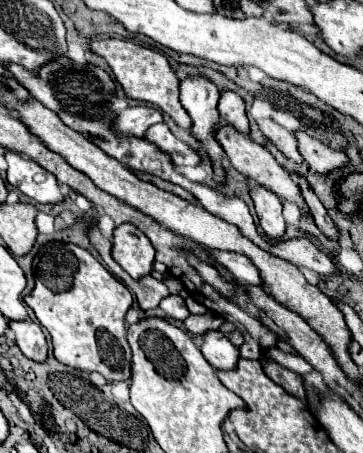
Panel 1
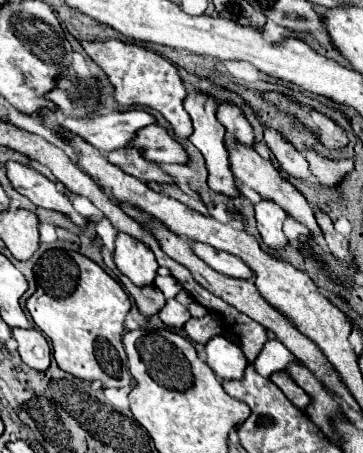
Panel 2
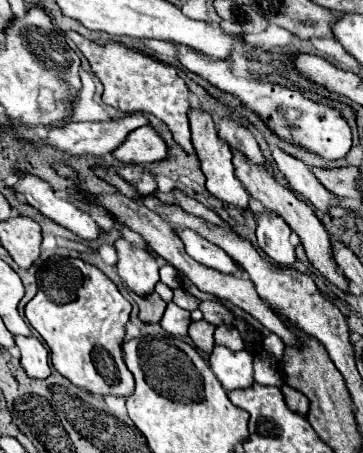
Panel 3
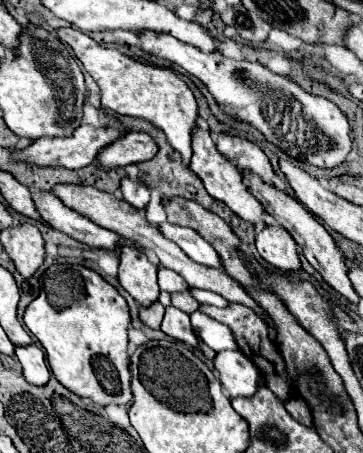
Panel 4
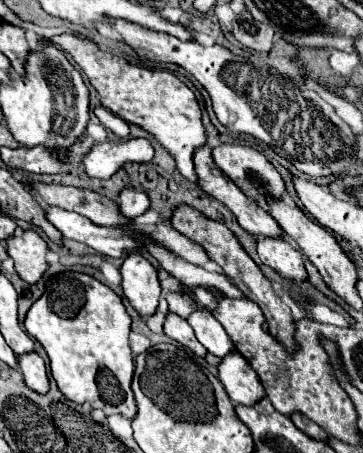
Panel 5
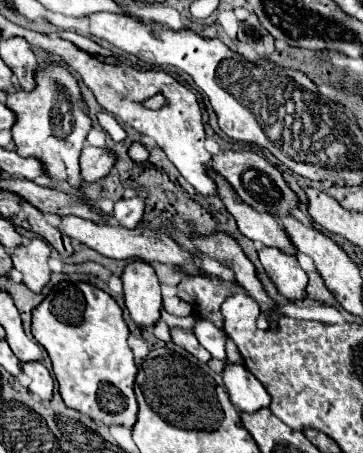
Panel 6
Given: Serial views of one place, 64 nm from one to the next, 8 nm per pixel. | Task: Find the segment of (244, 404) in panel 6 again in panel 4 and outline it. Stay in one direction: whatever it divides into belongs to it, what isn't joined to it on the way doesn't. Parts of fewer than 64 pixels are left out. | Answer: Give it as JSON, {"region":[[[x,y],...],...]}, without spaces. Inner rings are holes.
{"region":[[[240,350],[218,352],[214,368],[230,398],[252,398],[260,388],[260,372]]]}

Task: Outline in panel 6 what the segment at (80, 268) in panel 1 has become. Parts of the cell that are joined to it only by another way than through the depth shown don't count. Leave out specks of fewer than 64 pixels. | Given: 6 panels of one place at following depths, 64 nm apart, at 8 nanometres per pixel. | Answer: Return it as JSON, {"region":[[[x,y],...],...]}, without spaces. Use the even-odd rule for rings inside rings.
{"region":[[[62,282],[60,286],[68,286],[68,288],[54,288],[48,294],[48,298],[38,308],[34,308],[32,336],[40,346],[46,348],[52,360],[52,372],[60,384],[60,394],[66,406],[82,414],[88,414],[92,420],[98,420],[104,426],[118,424],[118,426],[132,428],[138,414],[138,402],[134,396],[134,378],[138,368],[134,364],[134,356],[128,346],[130,332],[122,318],[120,306],[112,300],[110,294],[84,282],[78,284]]]}

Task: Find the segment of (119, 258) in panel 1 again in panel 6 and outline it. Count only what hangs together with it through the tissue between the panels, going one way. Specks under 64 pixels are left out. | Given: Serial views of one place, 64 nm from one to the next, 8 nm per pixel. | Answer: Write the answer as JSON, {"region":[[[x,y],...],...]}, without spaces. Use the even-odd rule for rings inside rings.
{"region":[[[132,262],[122,274],[126,308],[132,322],[140,328],[152,328],[160,320],[162,296],[154,268],[144,262]]]}

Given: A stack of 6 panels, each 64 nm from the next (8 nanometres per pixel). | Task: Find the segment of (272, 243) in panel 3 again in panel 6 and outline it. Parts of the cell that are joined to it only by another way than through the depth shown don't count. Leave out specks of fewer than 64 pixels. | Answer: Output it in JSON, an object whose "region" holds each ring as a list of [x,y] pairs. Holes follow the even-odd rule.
{"region":[[[262,248],[258,256],[268,278],[286,300],[296,302],[304,298],[308,276],[298,266],[298,260],[294,256],[284,256],[276,248]]]}

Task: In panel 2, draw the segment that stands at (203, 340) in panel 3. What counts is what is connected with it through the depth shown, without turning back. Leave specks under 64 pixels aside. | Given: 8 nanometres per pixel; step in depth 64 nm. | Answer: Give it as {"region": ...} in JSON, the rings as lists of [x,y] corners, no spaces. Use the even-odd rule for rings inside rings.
{"region":[[[206,314],[204,318],[190,318],[184,332],[188,334],[188,338],[192,342],[204,346],[204,344],[208,344],[208,338],[214,338],[224,332],[224,322],[220,318]]]}

